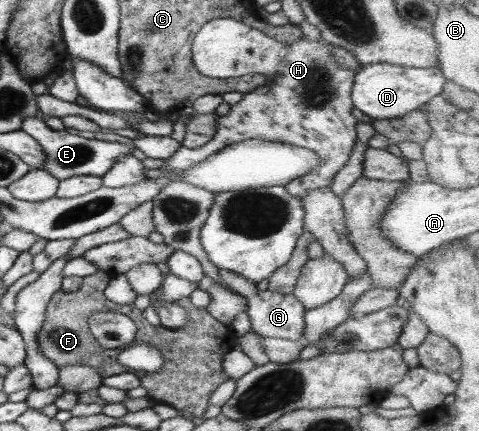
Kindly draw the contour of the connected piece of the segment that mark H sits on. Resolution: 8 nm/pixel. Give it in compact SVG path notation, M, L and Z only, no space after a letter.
M231 17L207 21L192 42L192 61L201 74L212 79L260 74L268 81L262 87L246 92L239 104L231 105L227 115L217 115L218 126L207 144L192 149L180 146L161 169L187 170L229 144L261 139L294 144L318 154L318 167L284 185L291 196L302 200L308 190L330 186L335 174L349 162L351 150L358 141L358 120L351 113L356 72L343 68L330 48L332 46L327 42L309 40L305 34L291 44L281 44L258 28Z

